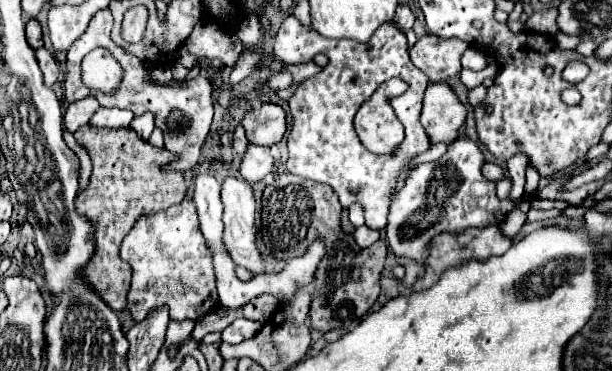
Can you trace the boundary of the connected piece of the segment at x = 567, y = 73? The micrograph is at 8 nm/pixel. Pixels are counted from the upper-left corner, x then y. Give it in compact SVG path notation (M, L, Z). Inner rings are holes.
M571 61L563 71L563 79L571 81L571 83L579 83L583 77L585 77L585 63L583 61Z

